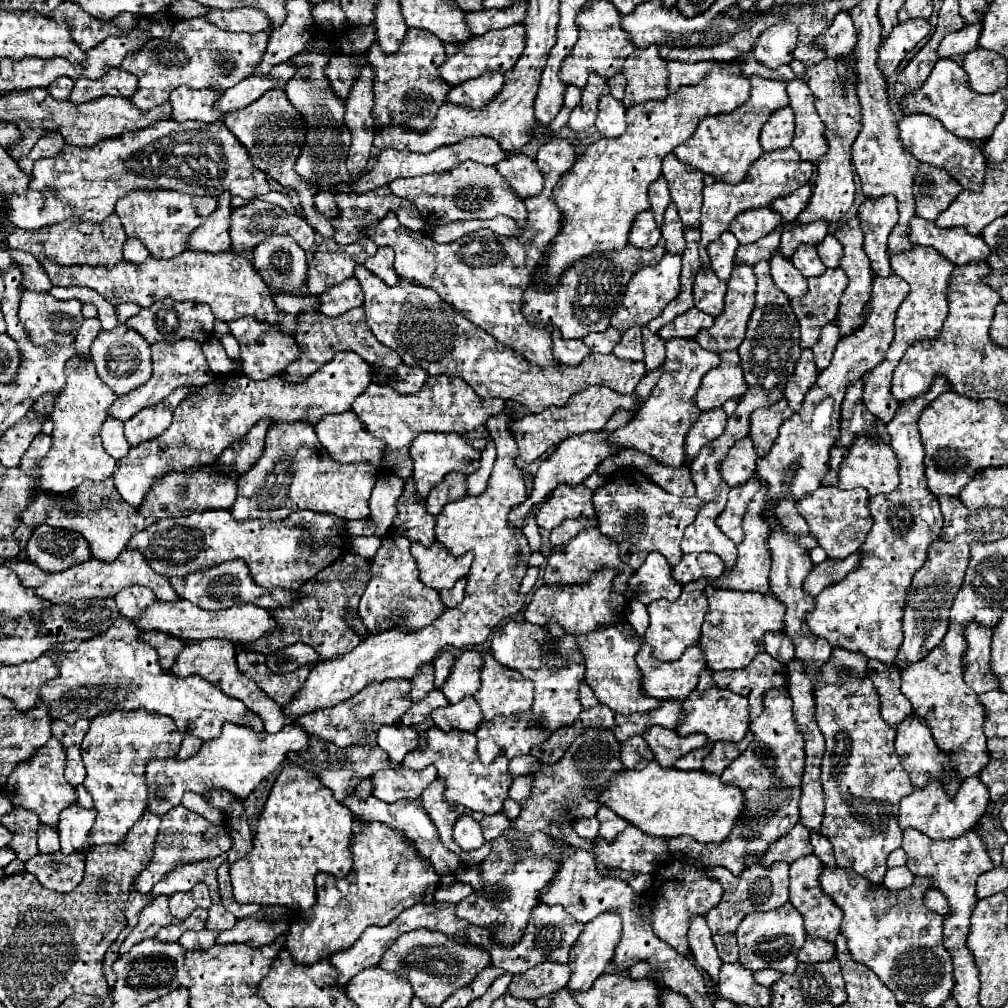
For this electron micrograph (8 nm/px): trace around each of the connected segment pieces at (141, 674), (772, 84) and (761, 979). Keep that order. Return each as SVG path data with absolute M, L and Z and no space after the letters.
M119 617L103 637L83 641L75 651L67 653L59 663L59 677L41 685L39 699L49 709L51 721L65 721L67 725L79 719L91 721L115 709L145 709L147 713L169 715L183 735L193 735L201 741L217 739L223 723L251 727L259 737L265 733L263 719L251 713L243 701L219 693L215 685L201 677L181 679L163 671L155 649L139 641L139 633L135 633L135 625L131 625L127 617Z
M751 77L751 97L749 97L749 101L745 105L741 105L739 109L735 109L729 115L713 115L713 117L705 117L703 121L699 121L693 137L689 141L685 141L683 145L679 145L673 153L683 163L687 163L687 165L691 165L695 169L701 169L707 175L713 175L717 181L719 179L725 181L725 183L739 183L739 181L743 181L743 177L747 175L749 165L763 153L761 143L759 143L761 127L767 123L767 119L779 107L785 107L789 103L789 97L787 97L785 87L787 87L787 83L783 83L783 81L769 81L769 79L761 79L761 77Z
M763 969L763 971L759 971L759 973L753 973L753 977L755 977L755 981L759 983L759 985L765 985L765 987L771 987L775 981L779 981L779 977L781 977L781 973L779 971L773 971L773 969Z

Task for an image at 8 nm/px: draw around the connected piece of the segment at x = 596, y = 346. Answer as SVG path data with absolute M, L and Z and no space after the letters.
M609 327L609 329L603 331L603 333L589 333L589 335L583 339L583 343L585 343L593 353L603 353L603 355L607 355L607 353L613 351L613 347L619 343L619 339L621 339L621 333L619 333L617 329L613 329L613 327Z

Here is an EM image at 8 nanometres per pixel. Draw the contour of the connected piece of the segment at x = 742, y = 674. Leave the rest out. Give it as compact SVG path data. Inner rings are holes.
M759 653L751 665L735 671L717 671L713 677L719 687L749 699L749 721L755 721L763 709L763 693L779 683L785 683L787 671L771 655Z

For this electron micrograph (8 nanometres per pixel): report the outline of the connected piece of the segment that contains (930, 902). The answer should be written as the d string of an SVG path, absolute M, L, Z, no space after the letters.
M933 889L933 891L929 891L929 893L927 893L927 897L925 897L925 905L927 905L927 907L931 907L935 913L939 913L939 915L943 915L943 917L947 917L947 915L949 915L947 899L945 899L945 897L943 897L943 893L941 893L941 891L937 891L937 889Z

